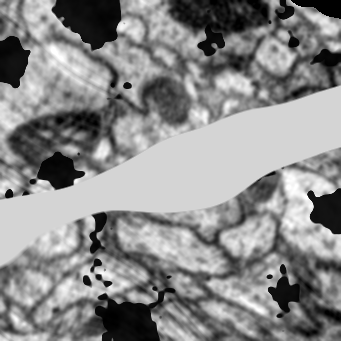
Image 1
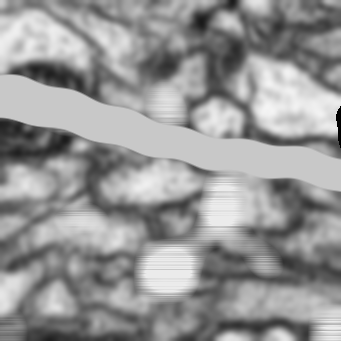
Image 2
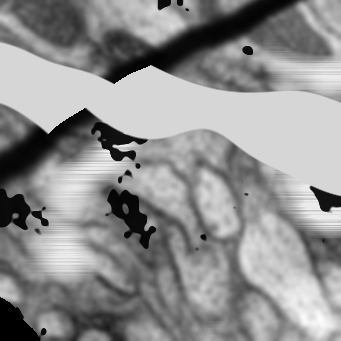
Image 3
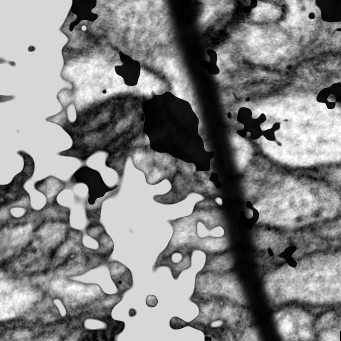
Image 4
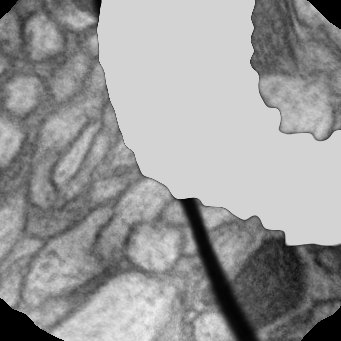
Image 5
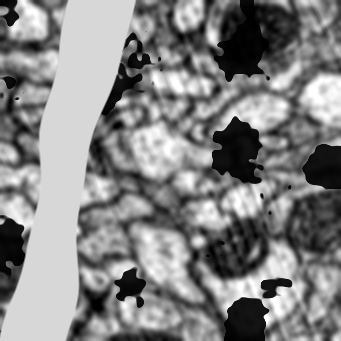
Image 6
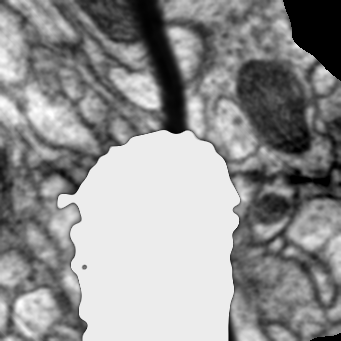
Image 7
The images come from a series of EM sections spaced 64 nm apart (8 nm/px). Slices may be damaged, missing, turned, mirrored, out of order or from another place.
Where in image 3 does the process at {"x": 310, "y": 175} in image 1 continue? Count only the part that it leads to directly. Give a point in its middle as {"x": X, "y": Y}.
{"x": 273, "y": 255}

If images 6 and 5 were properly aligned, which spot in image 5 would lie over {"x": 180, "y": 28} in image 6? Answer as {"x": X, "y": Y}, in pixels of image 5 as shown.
{"x": 50, "y": 47}

